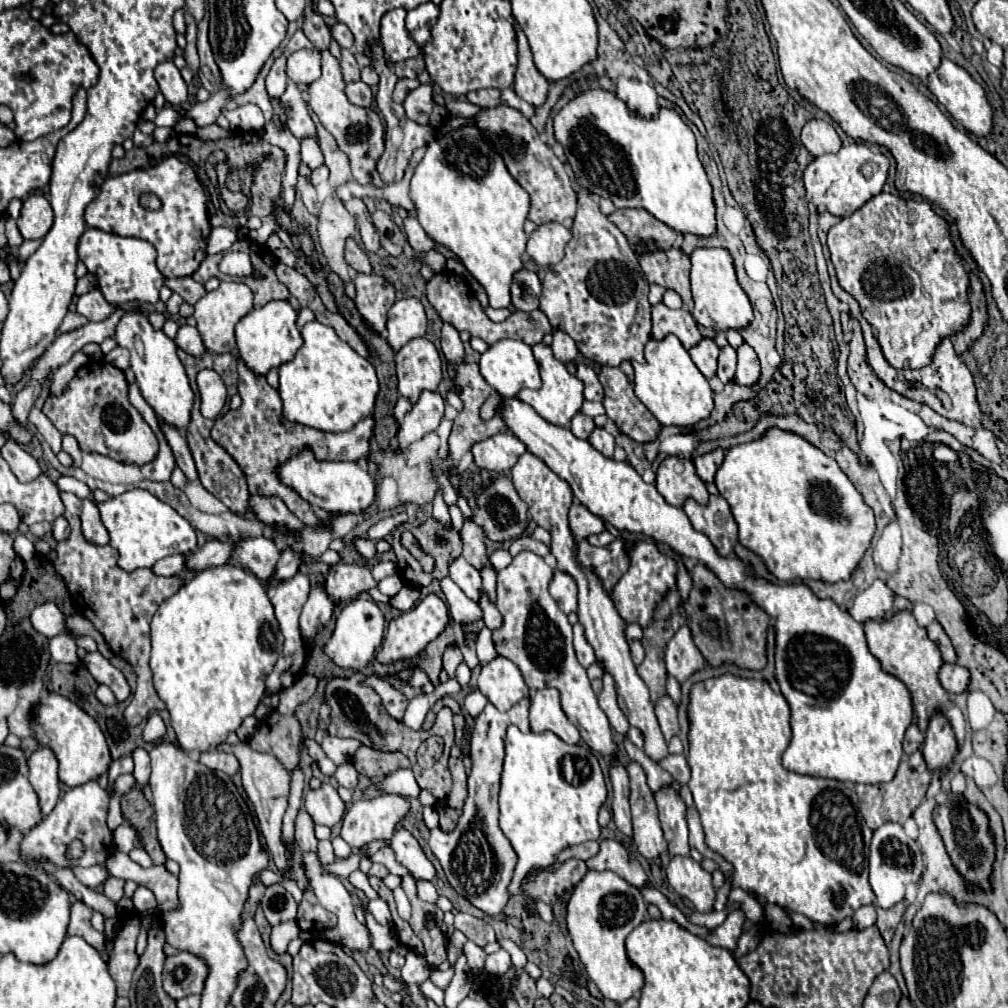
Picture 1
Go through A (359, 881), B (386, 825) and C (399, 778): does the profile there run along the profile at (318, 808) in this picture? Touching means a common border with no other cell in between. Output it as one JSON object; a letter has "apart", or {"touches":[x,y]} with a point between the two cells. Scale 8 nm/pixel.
{"A":"apart","B":{"touches":[344,814]},"C":"apart"}

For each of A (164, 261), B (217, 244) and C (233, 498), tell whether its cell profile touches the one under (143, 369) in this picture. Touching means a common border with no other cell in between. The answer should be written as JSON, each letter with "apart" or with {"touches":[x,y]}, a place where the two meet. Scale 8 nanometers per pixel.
{"A":"apart","B":"apart","C":{"touches":[188,419]}}

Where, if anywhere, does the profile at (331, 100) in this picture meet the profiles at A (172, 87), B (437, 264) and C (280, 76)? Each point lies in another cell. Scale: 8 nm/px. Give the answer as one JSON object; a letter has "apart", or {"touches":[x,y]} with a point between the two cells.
{"A":"apart","B":"apart","C":"apart"}

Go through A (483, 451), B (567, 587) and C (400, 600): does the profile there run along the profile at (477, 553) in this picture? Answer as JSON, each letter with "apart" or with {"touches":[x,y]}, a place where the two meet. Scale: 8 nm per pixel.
{"A":"apart","B":"apart","C":"apart"}

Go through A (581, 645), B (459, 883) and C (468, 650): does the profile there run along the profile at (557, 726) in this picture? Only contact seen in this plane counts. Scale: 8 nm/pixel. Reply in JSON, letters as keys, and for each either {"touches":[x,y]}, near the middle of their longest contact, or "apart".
{"A":"apart","B":{"touches":[528,714]},"C":"apart"}

